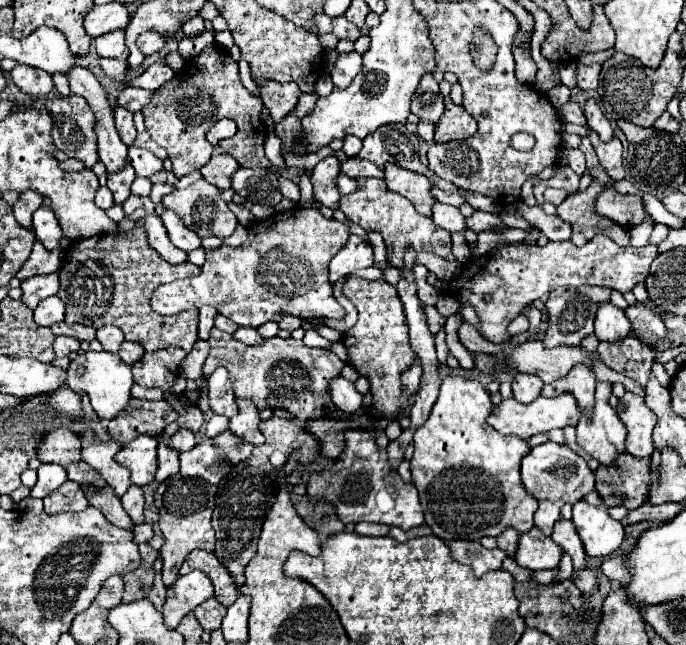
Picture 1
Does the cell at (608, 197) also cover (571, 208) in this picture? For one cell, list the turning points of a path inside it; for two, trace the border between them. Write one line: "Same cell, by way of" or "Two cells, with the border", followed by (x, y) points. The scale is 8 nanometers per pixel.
Two cells, with the border (604, 185), (603, 190), (599, 192), (595, 200), (594, 211), (599, 216), (604, 216), (629, 231)

